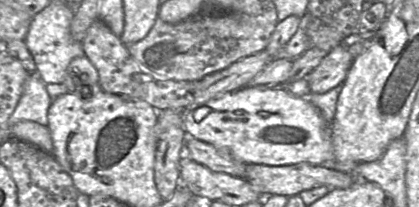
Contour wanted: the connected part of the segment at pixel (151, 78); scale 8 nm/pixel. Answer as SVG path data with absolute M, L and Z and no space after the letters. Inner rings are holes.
M100 19L88 28L82 42L84 55L96 68L99 84L103 91L133 101L143 101L155 110L170 108L192 109L226 93L248 86L251 80L274 59L265 50L245 57L225 69L213 72L194 81L162 80L156 78L147 68L137 62L128 47Z

